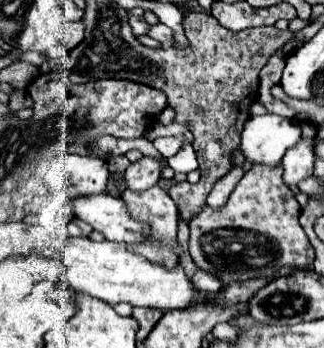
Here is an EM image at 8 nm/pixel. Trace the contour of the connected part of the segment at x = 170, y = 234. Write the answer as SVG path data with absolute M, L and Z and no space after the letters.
M155 185L141 193L133 193L133 191L125 193L123 191L123 201L125 201L131 217L135 217L137 221L145 221L153 229L153 233L149 233L149 241L141 241L141 245L125 245L125 247L131 253L141 253L149 261L161 261L161 265L165 265L167 269L173 269L173 265L179 265L179 257L177 257L177 253L173 253L173 245L177 241L179 211L177 211L175 201L169 197L169 193Z

